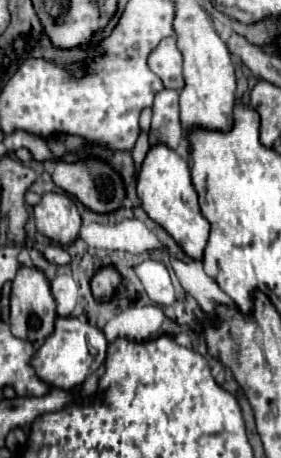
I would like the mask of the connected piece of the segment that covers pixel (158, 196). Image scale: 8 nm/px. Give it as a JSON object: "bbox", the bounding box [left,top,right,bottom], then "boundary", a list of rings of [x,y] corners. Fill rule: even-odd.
{"bbox":[138,146,210,258],"boundary":[[[152,146],[142,162],[140,174],[138,174],[138,196],[142,200],[142,208],[146,214],[158,222],[168,234],[174,236],[174,240],[182,246],[186,256],[190,258],[202,258],[210,224],[204,220],[200,206],[198,206],[198,194],[192,184],[190,166],[184,156],[180,156],[176,150],[170,150],[168,146]]]}

